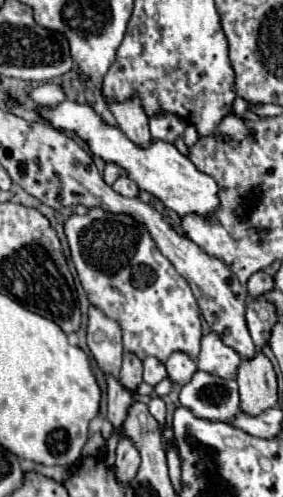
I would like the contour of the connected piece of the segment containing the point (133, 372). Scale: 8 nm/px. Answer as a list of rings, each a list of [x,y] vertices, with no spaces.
[[[124,353],[124,363],[122,363],[122,369],[120,369],[120,381],[132,393],[136,391],[136,387],[142,381],[142,367],[144,367],[142,359],[136,357],[136,353]]]

